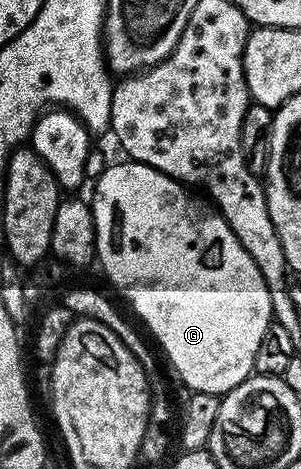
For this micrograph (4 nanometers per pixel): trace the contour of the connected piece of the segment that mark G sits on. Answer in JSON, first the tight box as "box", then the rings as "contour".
{"box":[91,160,274,396],"contour":[[[132,160],[124,161],[117,162],[114,166],[113,163],[106,165],[104,172],[95,182],[97,191],[94,192],[93,198],[91,197],[91,205],[97,229],[96,261],[99,266],[101,262],[106,276],[113,281],[114,288],[129,301],[130,308],[145,321],[146,328],[153,333],[154,340],[161,345],[162,352],[169,357],[169,362],[177,369],[178,376],[190,386],[188,389],[198,394],[223,396],[254,373],[253,365],[255,364],[255,352],[259,349],[259,340],[263,340],[263,332],[267,332],[270,322],[274,321],[267,284],[263,280],[259,268],[255,268],[255,260],[251,260],[251,256],[245,251],[243,244],[239,244],[235,232],[231,232],[225,217],[208,201],[200,202],[193,195],[196,193],[190,192],[182,183],[147,164]]]}

